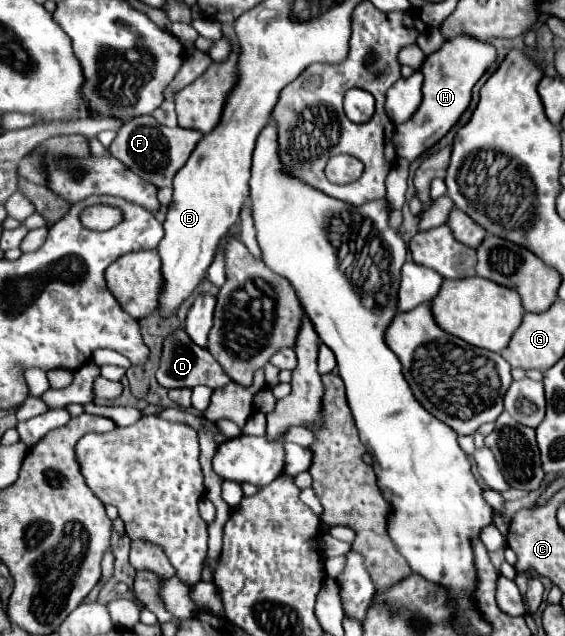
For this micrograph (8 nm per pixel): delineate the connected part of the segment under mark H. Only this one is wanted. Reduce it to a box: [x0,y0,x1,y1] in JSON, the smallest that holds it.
[394,36,496,162]

